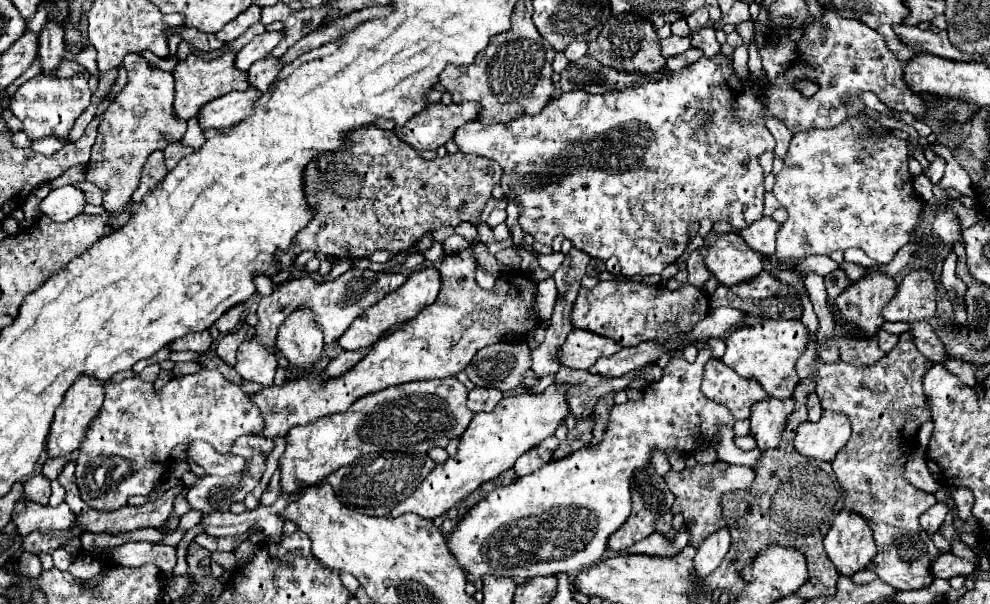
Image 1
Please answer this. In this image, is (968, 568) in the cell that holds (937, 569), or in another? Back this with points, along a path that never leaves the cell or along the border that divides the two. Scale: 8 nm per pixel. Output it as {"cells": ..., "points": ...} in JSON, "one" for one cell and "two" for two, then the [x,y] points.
{"cells":"one","points":[[945,567],[956,569]]}

